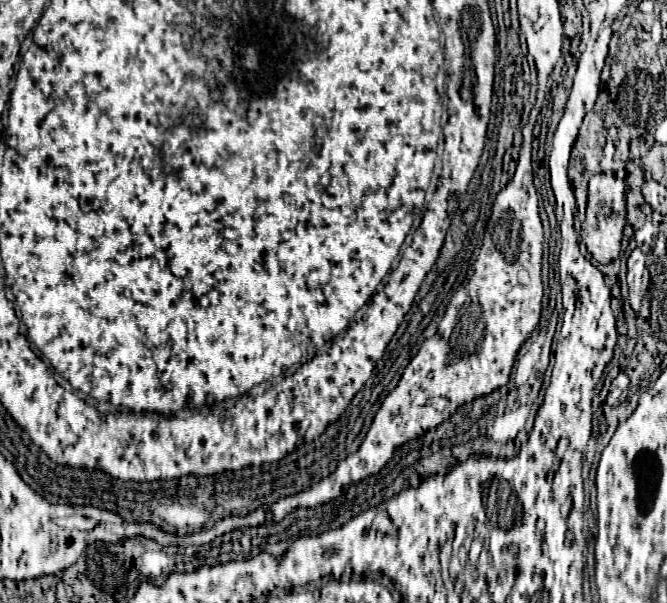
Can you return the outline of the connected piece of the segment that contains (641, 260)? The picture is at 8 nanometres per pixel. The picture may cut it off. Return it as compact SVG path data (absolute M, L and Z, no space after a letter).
M635 248L627 260L627 288L629 288L629 304L639 314L641 300L649 288L649 270L647 270L647 254L641 248Z

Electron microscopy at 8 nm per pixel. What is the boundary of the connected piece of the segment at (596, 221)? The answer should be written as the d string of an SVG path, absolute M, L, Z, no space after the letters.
M595 174L589 180L587 218L583 222L583 242L599 264L609 264L619 256L625 226L625 182L607 174Z

